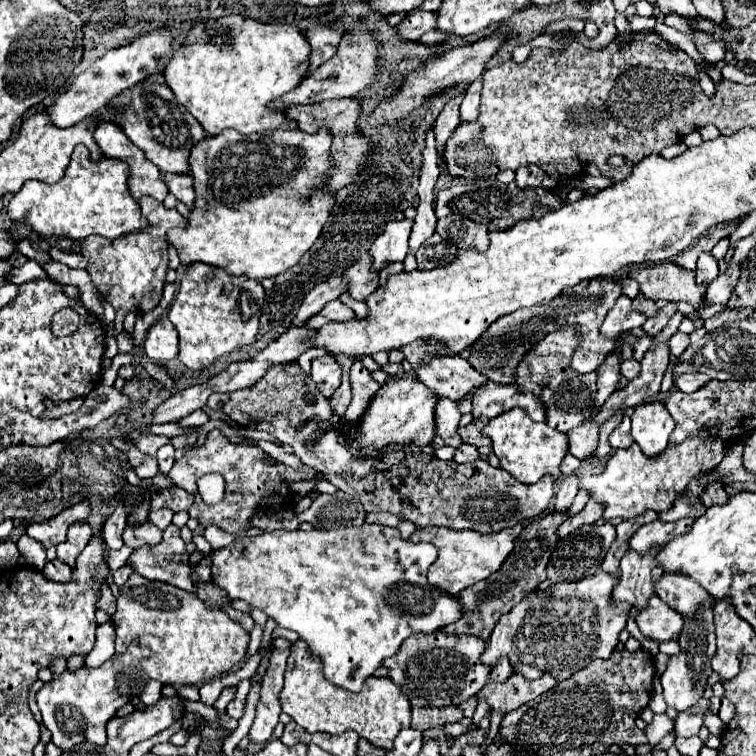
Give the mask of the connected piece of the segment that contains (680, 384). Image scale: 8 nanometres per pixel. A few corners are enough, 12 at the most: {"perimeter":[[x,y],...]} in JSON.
{"perimeter":[[703,372],[681,374],[675,386],[683,392],[695,392],[711,378]]}

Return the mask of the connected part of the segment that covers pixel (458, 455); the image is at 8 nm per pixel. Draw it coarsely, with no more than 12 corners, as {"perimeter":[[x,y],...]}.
{"perimeter":[[471,444],[455,450],[455,462],[465,464],[479,458],[479,450]]}

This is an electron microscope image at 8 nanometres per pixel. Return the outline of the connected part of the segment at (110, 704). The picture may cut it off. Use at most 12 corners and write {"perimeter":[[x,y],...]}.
{"perimeter":[[137,646],[37,692],[51,742],[105,744],[149,682]]}

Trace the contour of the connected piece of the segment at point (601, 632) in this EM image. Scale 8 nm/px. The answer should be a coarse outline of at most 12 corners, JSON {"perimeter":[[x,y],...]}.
{"perimeter":[[615,574],[533,590],[483,666],[565,680],[609,658],[631,610]]}

